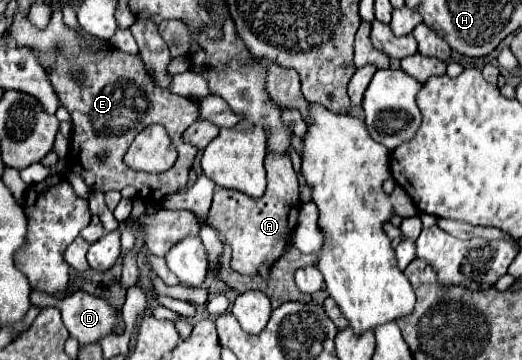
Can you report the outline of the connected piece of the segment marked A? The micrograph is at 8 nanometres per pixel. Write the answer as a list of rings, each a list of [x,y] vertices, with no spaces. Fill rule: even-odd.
[[[269,151],[265,157],[265,171],[267,171],[267,189],[263,197],[255,199],[239,191],[217,187],[209,213],[209,225],[217,231],[217,235],[223,235],[233,249],[231,259],[233,271],[245,275],[257,275],[261,261],[275,263],[285,253],[301,209],[299,183],[291,167],[291,159],[287,159],[287,155],[283,153]]]

